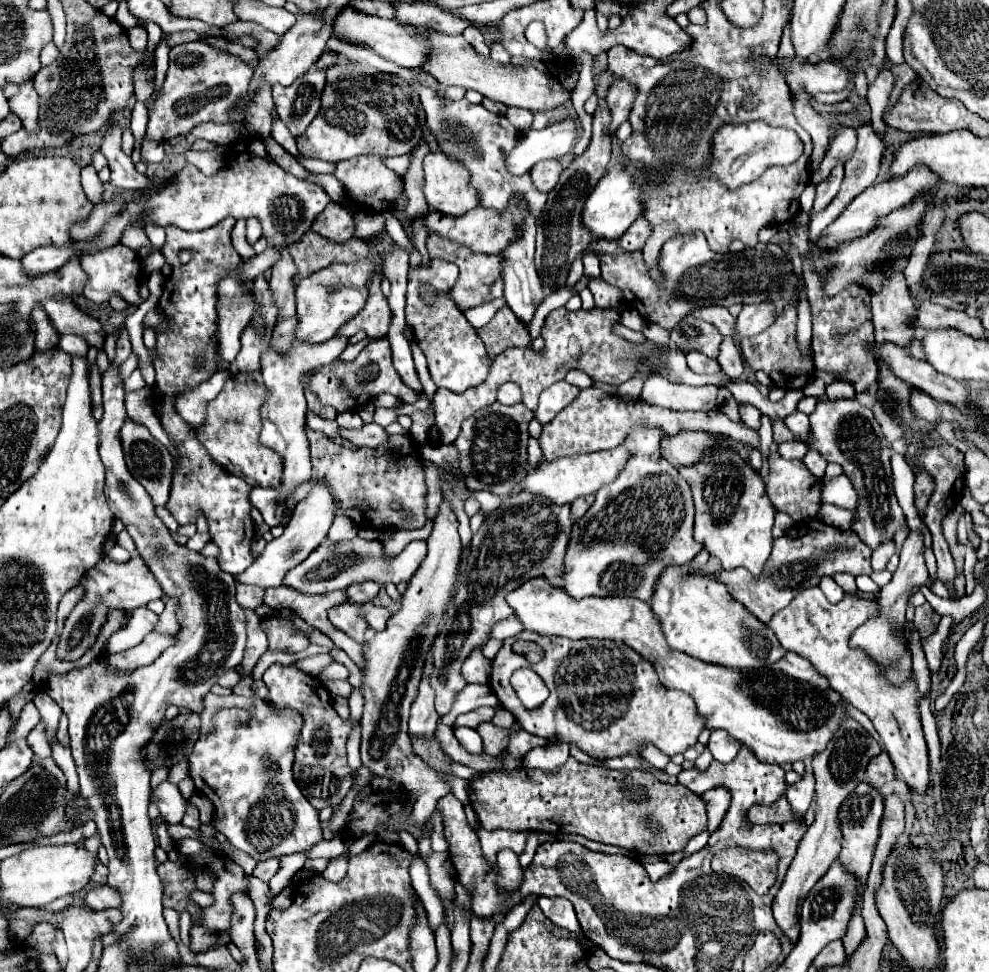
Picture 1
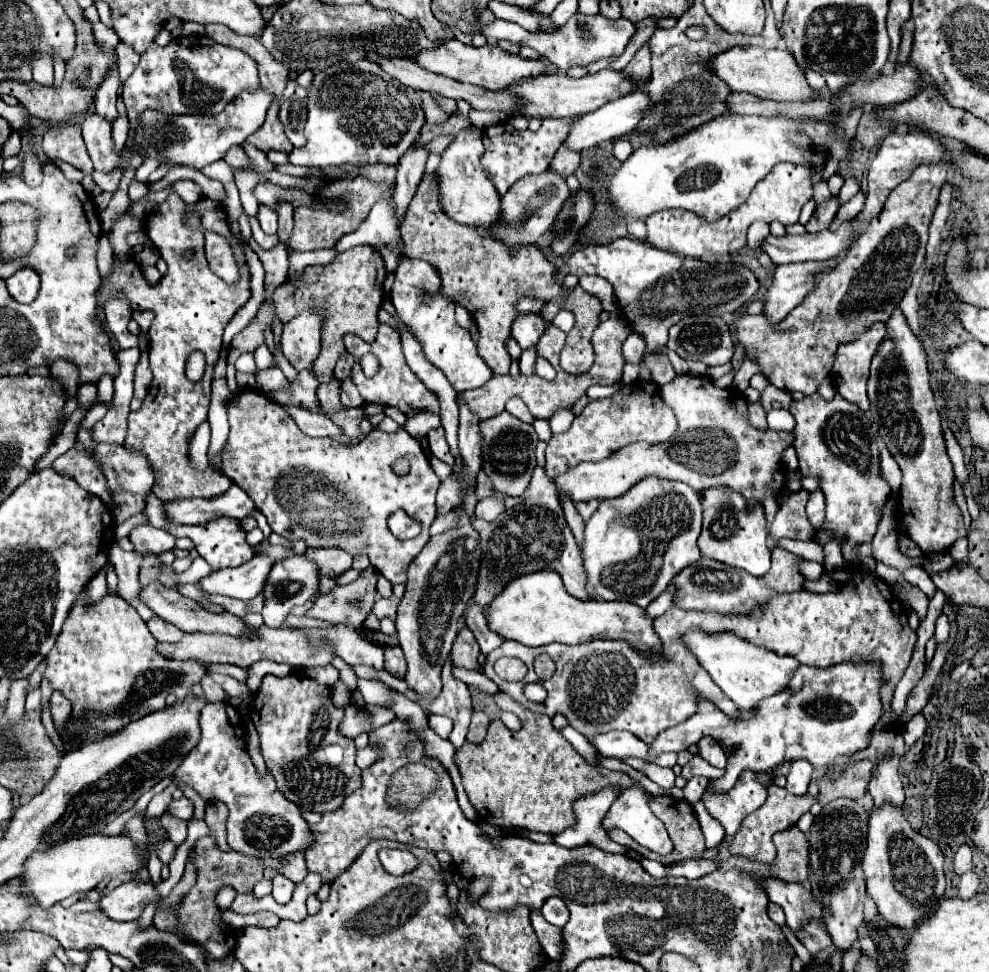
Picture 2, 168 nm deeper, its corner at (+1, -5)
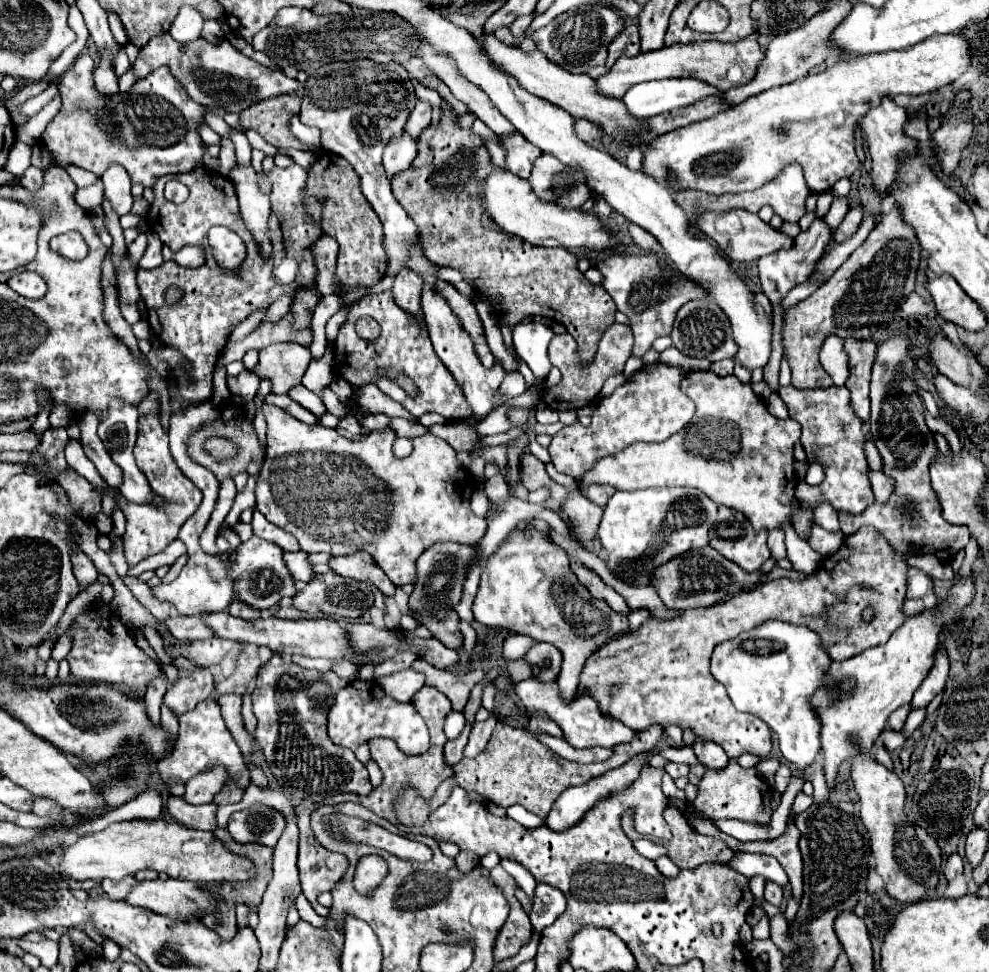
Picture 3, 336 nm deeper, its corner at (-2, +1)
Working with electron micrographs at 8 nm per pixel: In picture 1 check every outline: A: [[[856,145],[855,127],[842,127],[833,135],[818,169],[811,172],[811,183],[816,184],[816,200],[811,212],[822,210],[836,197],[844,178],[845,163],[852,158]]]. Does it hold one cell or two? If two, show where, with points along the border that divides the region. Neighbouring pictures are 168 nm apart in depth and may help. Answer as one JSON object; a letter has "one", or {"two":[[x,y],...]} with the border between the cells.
{"A":{"two":[[844,163],[838,162],[829,174],[816,184]]}}

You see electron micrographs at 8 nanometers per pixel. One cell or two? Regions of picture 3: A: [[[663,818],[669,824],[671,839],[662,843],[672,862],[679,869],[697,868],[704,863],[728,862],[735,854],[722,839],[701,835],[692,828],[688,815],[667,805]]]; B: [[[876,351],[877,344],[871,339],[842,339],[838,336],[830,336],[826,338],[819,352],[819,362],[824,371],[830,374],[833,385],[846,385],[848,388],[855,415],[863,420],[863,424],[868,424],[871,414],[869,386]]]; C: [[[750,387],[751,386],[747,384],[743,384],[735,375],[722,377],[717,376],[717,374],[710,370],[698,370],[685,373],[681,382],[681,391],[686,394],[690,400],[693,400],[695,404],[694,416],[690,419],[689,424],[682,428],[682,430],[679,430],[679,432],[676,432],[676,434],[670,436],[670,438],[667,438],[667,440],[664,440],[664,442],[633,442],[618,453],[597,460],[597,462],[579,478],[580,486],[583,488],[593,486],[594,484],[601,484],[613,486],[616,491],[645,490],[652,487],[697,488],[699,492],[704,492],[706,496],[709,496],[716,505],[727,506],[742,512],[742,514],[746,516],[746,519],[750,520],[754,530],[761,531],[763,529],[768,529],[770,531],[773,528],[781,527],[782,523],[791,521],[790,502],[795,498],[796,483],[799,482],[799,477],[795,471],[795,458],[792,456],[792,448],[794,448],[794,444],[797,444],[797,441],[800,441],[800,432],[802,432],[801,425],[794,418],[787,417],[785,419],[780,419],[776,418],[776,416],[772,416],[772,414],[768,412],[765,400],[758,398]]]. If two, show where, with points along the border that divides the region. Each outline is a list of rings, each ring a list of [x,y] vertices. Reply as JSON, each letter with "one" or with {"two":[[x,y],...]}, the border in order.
{"A":"one","B":{"two":[[844,339],[842,346],[848,363],[848,374],[845,384]]},"C":"one"}

